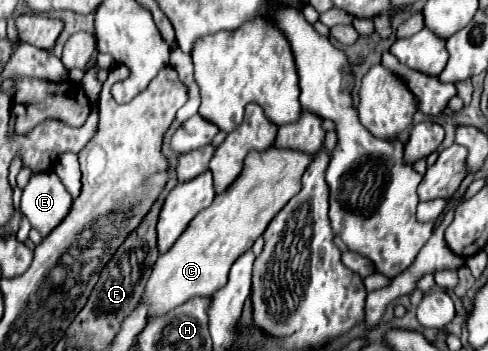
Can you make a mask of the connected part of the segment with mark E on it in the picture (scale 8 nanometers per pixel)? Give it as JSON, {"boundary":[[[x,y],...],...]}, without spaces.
{"boundary":[[[54,171],[40,173],[30,179],[22,191],[22,213],[30,225],[42,235],[50,235],[72,207],[72,197]]]}

